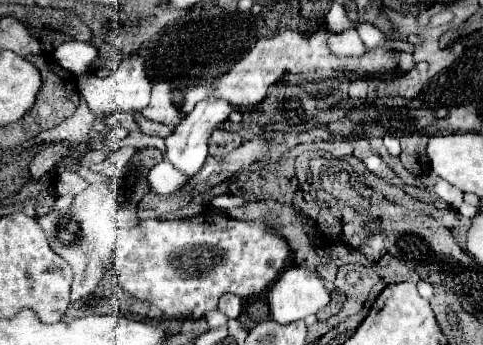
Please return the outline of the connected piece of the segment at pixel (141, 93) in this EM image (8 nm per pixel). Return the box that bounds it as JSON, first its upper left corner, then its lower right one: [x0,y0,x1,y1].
[77,55,151,115]

